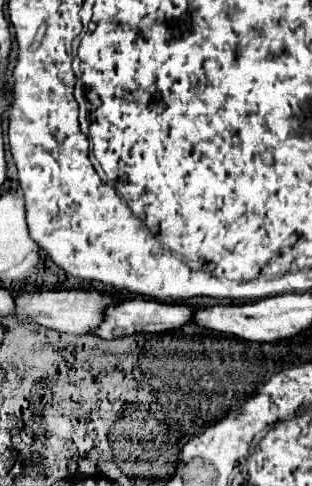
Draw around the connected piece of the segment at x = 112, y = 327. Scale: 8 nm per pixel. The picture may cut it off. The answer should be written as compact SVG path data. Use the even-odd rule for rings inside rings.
M130 298L104 308L102 322L98 328L92 330L92 334L104 340L110 340L110 338L122 338L138 332L168 332L190 324L190 312L194 312L194 308L180 306L180 304L162 304L156 300L144 300L144 298Z

